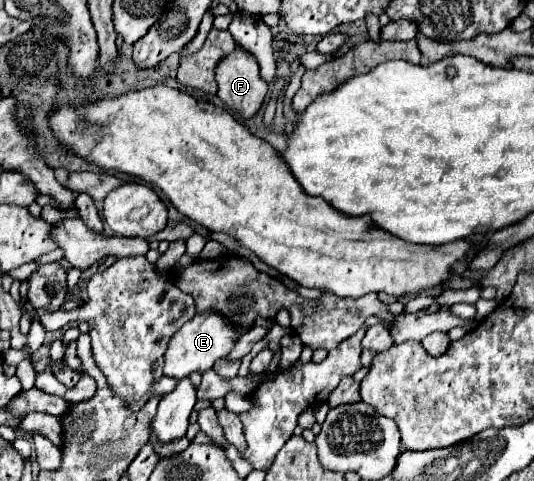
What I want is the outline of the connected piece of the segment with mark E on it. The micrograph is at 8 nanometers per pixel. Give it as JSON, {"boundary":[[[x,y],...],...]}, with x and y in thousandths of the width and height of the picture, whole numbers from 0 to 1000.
{"boundary":[[[404,649],[367,653],[356,669],[341,678],[341,686],[333,686],[322,699],[315,728],[307,736],[307,782],[337,790],[360,773],[393,769],[408,744],[423,744],[427,732],[438,723],[442,694],[442,682],[434,682],[434,674],[427,674],[427,665],[419,665],[416,657],[404,657]]]}

